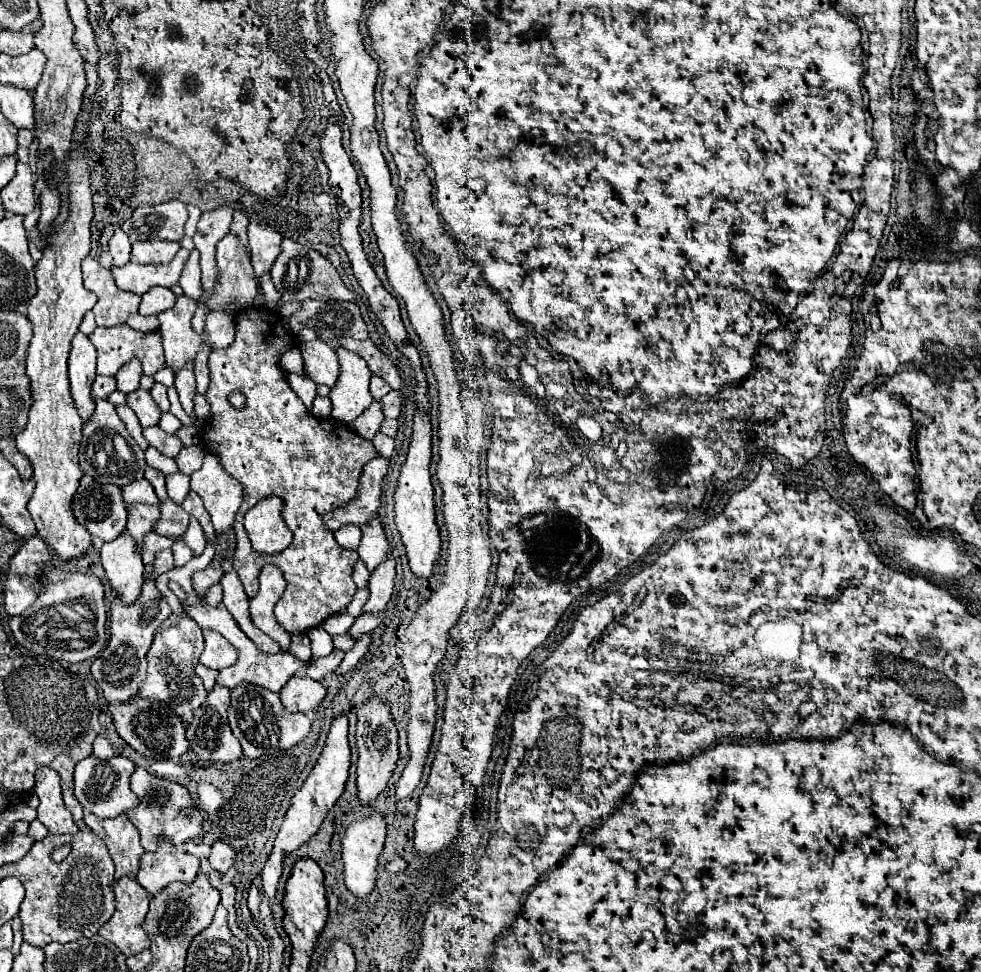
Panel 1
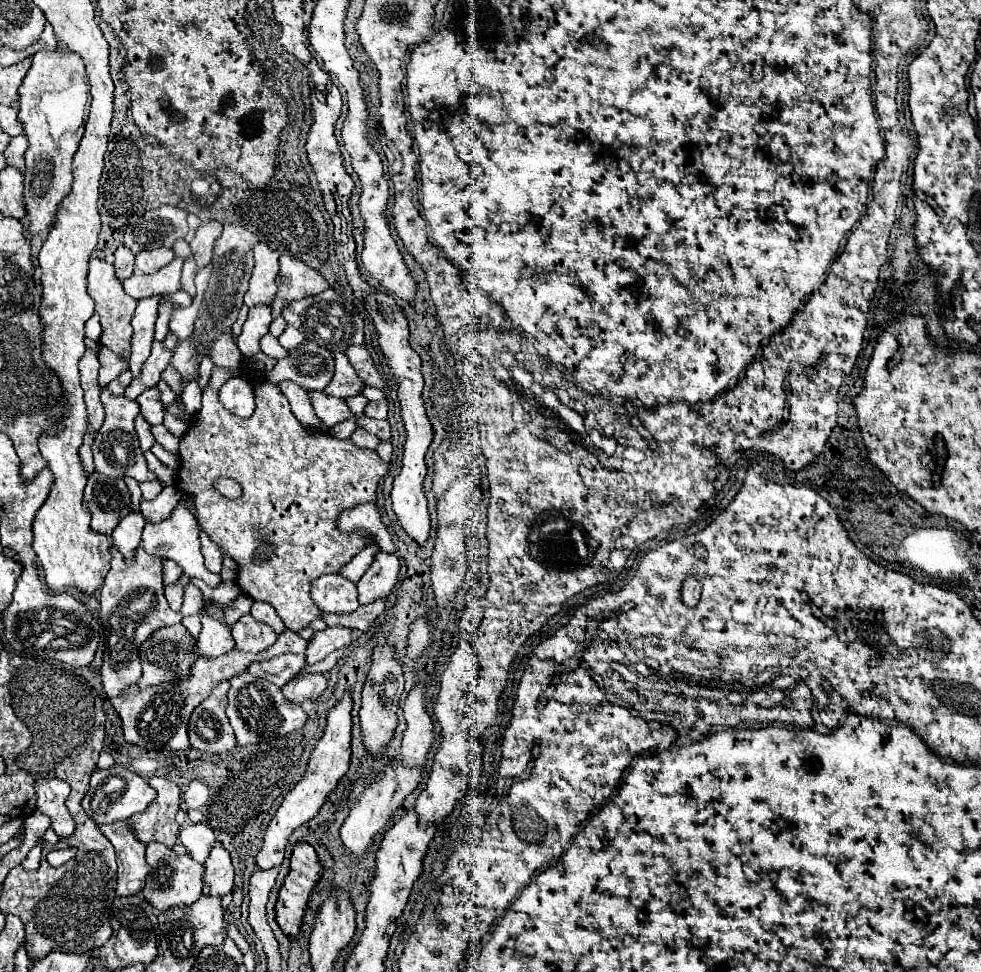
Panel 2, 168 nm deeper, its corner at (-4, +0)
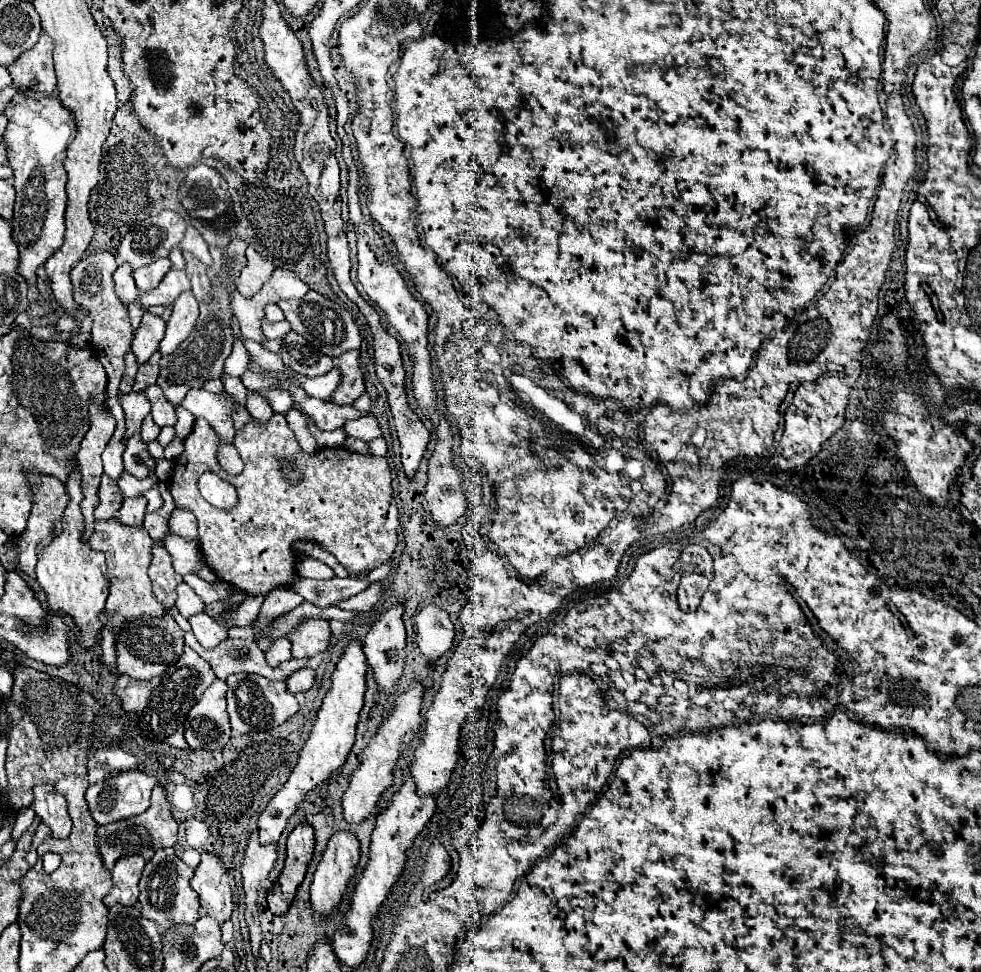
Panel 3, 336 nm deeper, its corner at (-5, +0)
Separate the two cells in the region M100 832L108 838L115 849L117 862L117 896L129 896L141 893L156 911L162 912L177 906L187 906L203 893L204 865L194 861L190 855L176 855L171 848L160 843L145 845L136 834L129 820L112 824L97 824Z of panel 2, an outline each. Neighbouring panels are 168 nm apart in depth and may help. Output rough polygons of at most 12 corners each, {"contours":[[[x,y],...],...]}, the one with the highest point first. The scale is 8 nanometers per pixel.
{"contours":[[[129,820],[97,824],[115,849],[117,896],[141,893],[151,868]],[[150,842],[141,895],[156,911],[203,893],[204,865]]]}

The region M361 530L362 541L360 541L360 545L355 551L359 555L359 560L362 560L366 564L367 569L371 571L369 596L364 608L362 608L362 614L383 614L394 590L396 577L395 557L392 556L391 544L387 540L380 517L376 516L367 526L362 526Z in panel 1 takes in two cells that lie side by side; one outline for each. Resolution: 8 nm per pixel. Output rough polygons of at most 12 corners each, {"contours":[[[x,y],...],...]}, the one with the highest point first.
{"contours":[[[381,518],[362,526],[355,551],[369,571],[392,555]],[[395,557],[371,571],[362,614],[383,614],[395,584]]]}

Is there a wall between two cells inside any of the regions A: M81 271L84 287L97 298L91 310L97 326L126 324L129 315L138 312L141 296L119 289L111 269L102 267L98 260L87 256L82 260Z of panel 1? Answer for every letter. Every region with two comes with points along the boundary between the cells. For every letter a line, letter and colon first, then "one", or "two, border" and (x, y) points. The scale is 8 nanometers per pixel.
A: one

